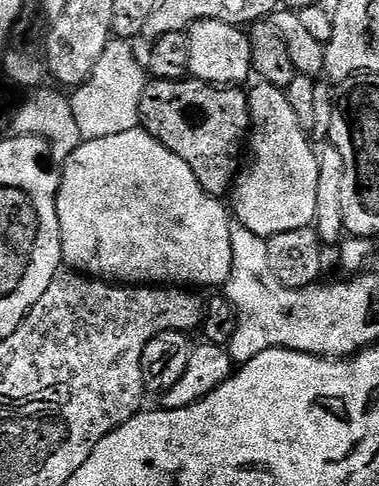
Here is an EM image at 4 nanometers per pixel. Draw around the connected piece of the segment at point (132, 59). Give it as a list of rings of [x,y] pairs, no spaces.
[[[113,38],[106,44],[93,74],[72,93],[70,103],[82,141],[113,137],[140,125],[140,102],[148,87],[149,76],[132,47],[134,45],[128,40]]]

